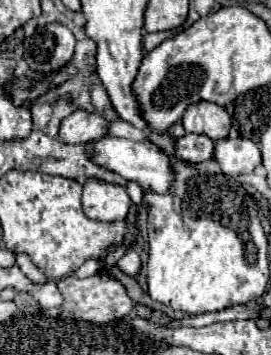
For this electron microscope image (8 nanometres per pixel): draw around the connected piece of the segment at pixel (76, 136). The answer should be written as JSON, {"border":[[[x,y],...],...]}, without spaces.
{"border":[[[84,109],[74,111],[60,125],[60,139],[68,145],[84,145],[108,135],[108,119]]]}

